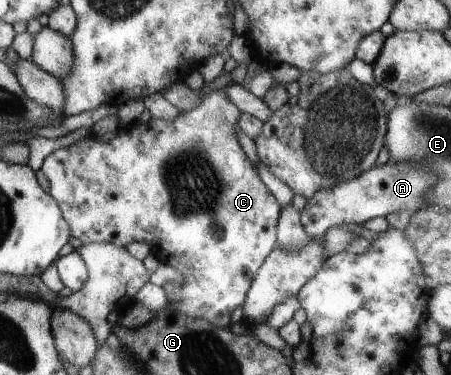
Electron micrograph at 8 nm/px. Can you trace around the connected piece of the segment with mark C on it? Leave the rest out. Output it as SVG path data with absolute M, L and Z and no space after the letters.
M219 88L215 91L210 91L210 93L204 95L203 100L197 108L194 108L192 111L180 112L180 115L178 115L178 117L176 119L173 119L172 121L161 120L158 118L150 118L148 122L139 122L130 124L129 126L120 127L116 134L116 137L114 137L114 139L110 139L106 143L100 140L99 138L94 137L93 134L87 135L85 138L78 139L75 143L72 143L66 147L59 147L58 149L55 149L50 155L46 156L46 159L44 159L41 167L42 173L46 175L46 179L48 179L48 181L50 182L50 191L48 191L48 193L56 200L56 203L58 203L58 207L60 207L64 219L66 219L66 221L68 222L72 237L77 237L83 244L112 244L116 247L125 248L130 242L146 242L147 244L151 245L152 249L153 247L156 247L156 255L157 251L160 251L160 263L172 266L174 269L177 269L183 275L182 285L174 285L172 282L170 282L169 284L164 284L162 286L167 295L169 308L178 312L184 312L186 315L189 315L193 318L205 319L206 321L212 323L212 325L216 325L216 327L228 327L228 325L232 325L232 323L230 322L232 321L232 319L230 318L230 315L232 315L232 311L234 311L236 307L240 307L240 305L245 302L247 291L250 287L250 284L252 283L253 277L256 275L258 269L260 269L260 266L265 262L265 259L268 257L268 254L276 247L277 223L279 220L281 210L278 200L274 197L274 195L272 195L272 192L268 189L268 187L266 187L266 184L262 181L262 179L260 179L260 175L258 175L258 169L255 168L254 165L252 165L250 160L248 160L246 153L244 152L244 150L242 150L242 146L240 146L240 143L238 142L235 133L236 127L240 128L237 125L237 121L240 117L240 114L241 111L238 109L238 107L236 107L235 102L233 102L227 96L225 89Z

